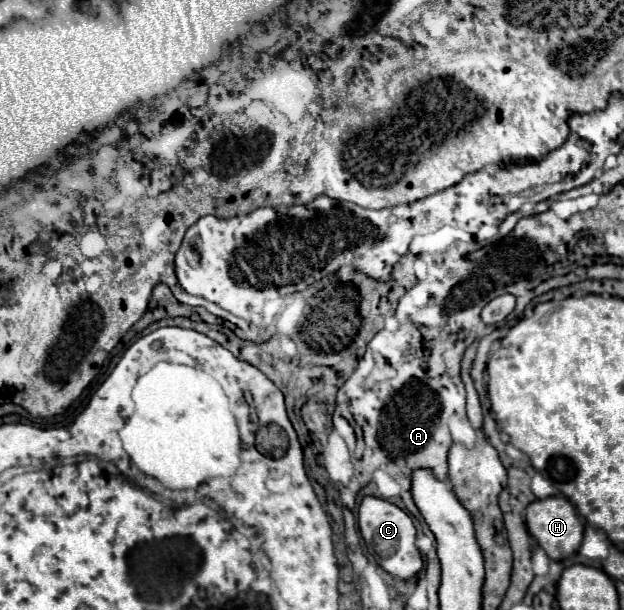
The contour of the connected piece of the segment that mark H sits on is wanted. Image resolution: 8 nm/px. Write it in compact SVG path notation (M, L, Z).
M546 497L546 499L536 499L526 507L526 527L530 535L538 541L538 545L546 551L546 555L554 561L562 561L574 551L578 551L582 543L582 533L584 533L584 521L576 513L574 505L562 497Z

